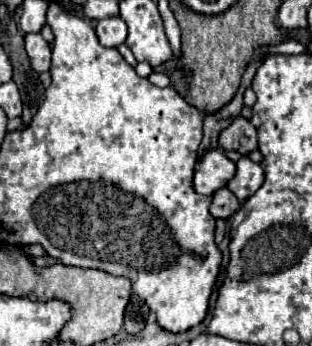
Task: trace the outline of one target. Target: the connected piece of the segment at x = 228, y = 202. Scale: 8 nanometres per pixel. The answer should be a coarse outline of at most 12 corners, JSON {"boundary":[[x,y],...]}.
{"boundary":[[227,187],[213,193],[211,215],[229,219],[241,207]]}

